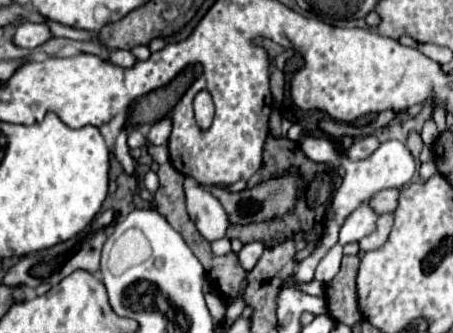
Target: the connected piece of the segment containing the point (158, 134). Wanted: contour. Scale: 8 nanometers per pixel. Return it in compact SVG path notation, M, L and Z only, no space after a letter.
M170 116L164 118L164 120L160 120L160 122L156 122L156 124L150 128L146 140L148 140L150 144L168 144L168 136L170 136L170 130L172 130L170 124L172 124L172 122L170 122Z

